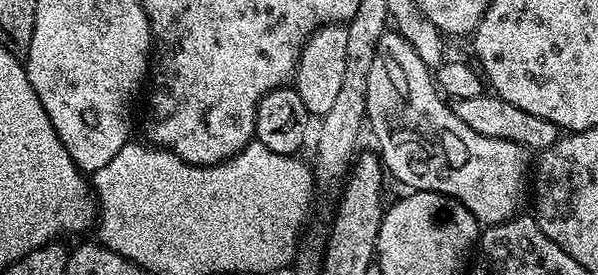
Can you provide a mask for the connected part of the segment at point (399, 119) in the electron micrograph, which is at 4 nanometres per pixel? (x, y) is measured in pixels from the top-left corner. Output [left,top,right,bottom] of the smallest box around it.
[367,31,533,226]

